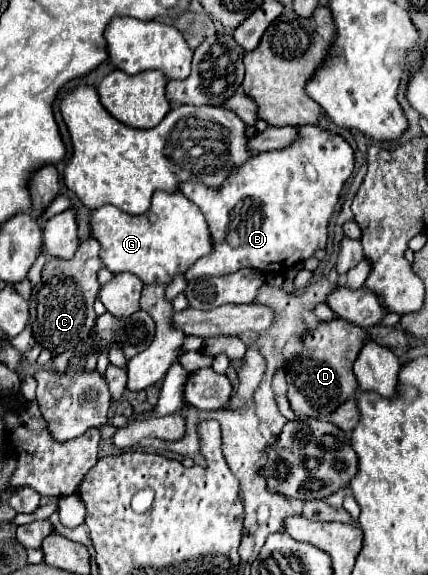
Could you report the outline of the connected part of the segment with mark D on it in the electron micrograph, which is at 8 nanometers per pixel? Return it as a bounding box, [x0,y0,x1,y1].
[285,318,367,418]

